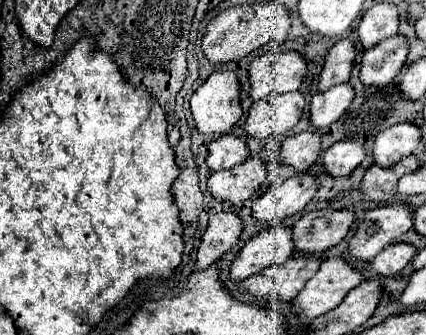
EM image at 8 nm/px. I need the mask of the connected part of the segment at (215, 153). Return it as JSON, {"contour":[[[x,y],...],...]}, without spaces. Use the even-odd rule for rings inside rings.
{"contour":[[[227,134],[209,144],[209,154],[205,162],[209,172],[217,172],[217,170],[227,170],[245,162],[247,156],[249,156],[249,150],[247,150],[245,138]]]}

